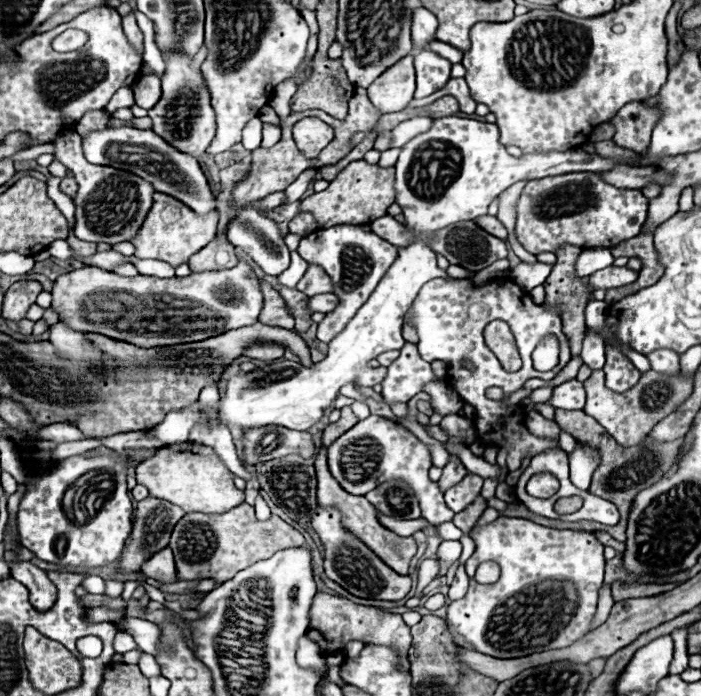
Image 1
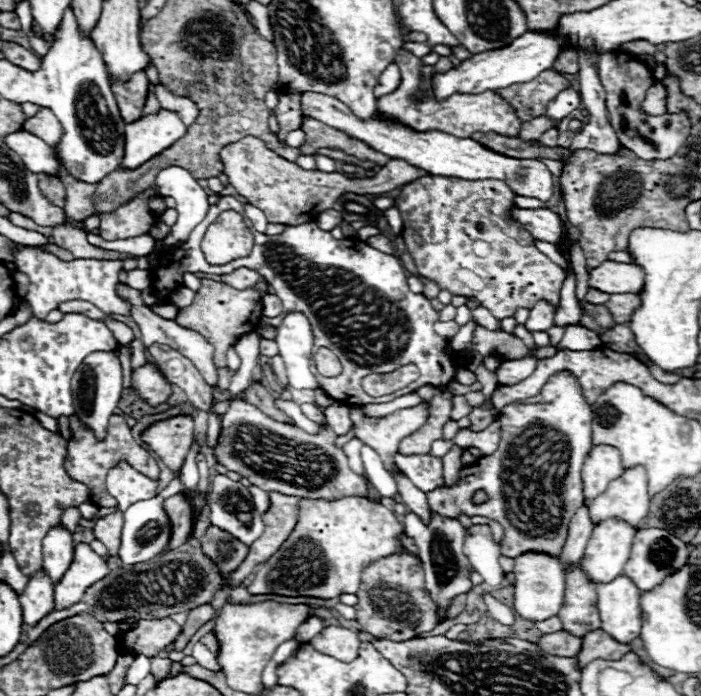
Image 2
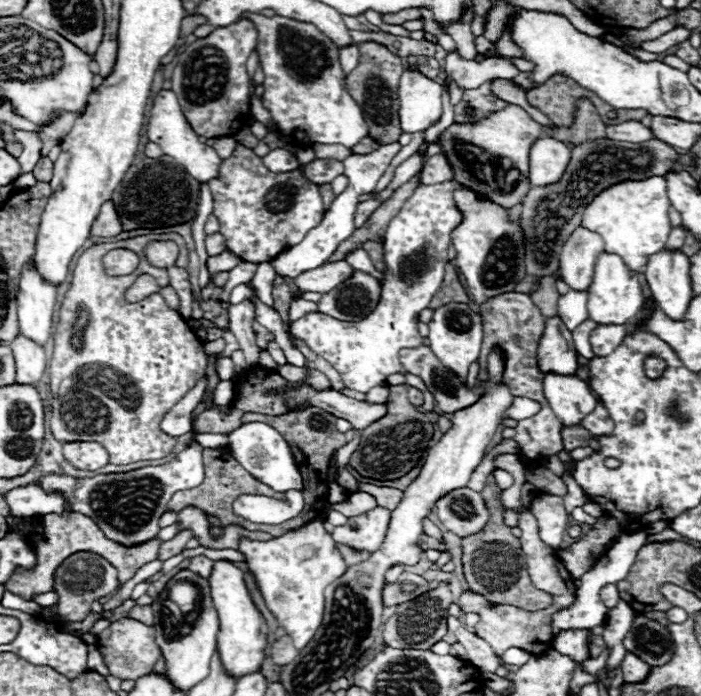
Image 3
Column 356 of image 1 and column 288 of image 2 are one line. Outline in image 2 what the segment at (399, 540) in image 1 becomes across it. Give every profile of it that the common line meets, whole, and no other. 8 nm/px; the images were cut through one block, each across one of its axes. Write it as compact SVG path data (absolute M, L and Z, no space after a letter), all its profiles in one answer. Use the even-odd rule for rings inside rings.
M270 492L270 502L272 502L270 510L262 516L266 530L264 530L262 538L258 538L250 546L246 562L242 562L242 566L234 574L230 574L228 586L240 586L258 564L266 562L274 552L278 552L282 542L286 542L286 538L294 530L294 526L298 522L298 514L300 514L300 510L298 510L300 498Z

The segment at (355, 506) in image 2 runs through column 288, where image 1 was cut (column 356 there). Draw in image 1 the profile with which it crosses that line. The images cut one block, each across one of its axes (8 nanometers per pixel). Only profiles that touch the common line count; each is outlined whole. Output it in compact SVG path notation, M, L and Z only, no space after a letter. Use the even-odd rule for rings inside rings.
M318 504L318 508L312 512L310 524L324 546L326 576L350 594L370 600L402 600L412 590L412 578L396 574L368 546L364 546L364 542L358 542L358 538L354 538L354 534L342 526L342 514L338 514L336 508L324 508Z

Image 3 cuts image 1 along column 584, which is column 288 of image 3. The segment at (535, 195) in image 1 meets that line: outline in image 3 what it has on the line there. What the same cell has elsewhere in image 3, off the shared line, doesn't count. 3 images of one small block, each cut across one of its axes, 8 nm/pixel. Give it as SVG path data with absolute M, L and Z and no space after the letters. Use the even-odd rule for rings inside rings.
M236 144L230 158L222 160L222 166L218 170L218 176L208 182L212 198L214 198L214 216L220 222L220 234L226 238L226 246L230 252L234 252L238 258L246 262L270 262L276 258L284 248L290 248L306 236L314 226L320 224L324 216L324 204L320 190L314 182L304 178L300 170L294 170L290 174L274 174L264 164L262 158L254 154L252 148L246 148L242 144Z

